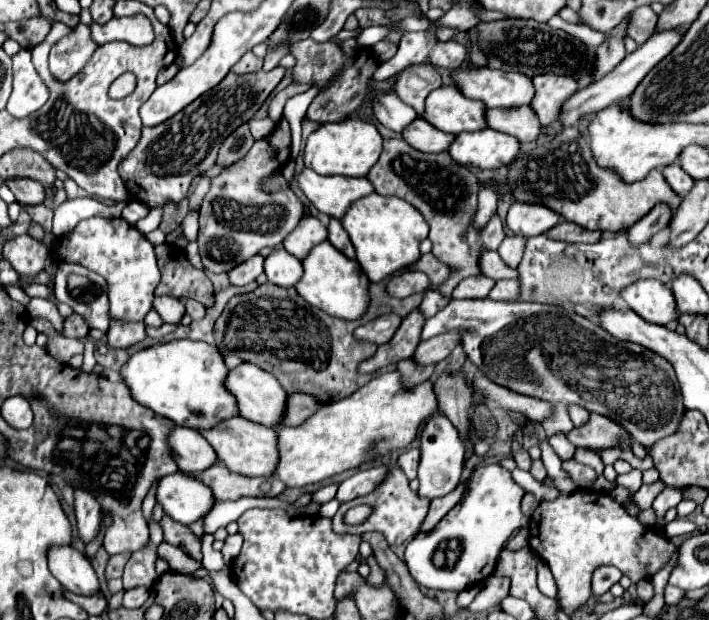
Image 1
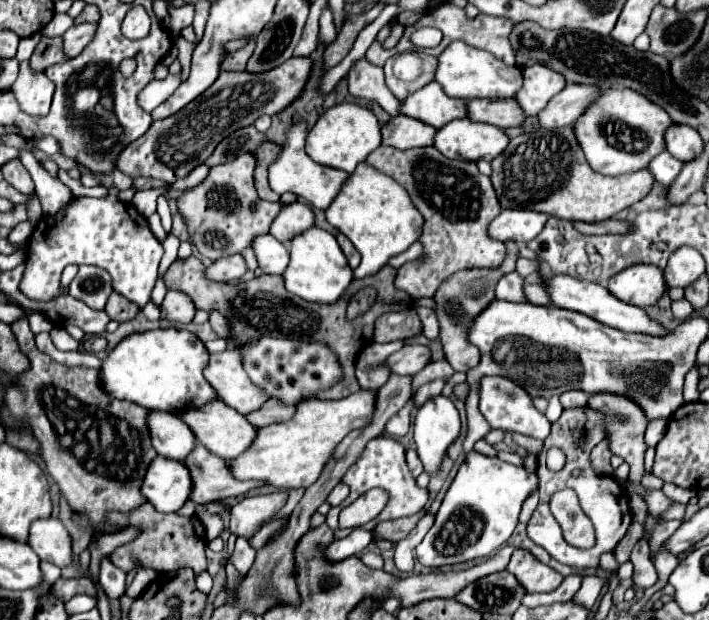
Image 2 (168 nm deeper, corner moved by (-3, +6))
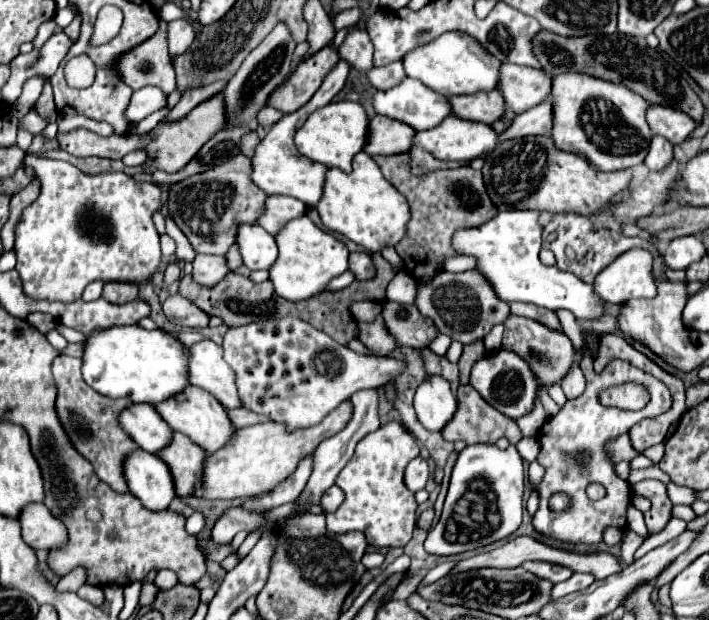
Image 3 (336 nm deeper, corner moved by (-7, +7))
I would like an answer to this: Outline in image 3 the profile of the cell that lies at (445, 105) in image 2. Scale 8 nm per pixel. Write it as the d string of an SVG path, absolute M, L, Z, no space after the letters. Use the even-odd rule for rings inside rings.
M405 78L389 90L377 90L373 96L373 108L377 114L405 122L415 130L435 128L435 124L439 124L443 118L447 118L451 114L451 108L447 108L445 96L431 92L431 88L423 88L423 84L419 80L413 80L413 78Z

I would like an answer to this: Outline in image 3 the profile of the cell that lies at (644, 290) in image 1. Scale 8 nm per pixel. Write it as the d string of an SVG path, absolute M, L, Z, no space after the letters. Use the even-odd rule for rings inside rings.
M631 248L619 254L597 274L593 292L607 304L621 304L631 298L655 298L657 286L651 272L653 256L645 248Z

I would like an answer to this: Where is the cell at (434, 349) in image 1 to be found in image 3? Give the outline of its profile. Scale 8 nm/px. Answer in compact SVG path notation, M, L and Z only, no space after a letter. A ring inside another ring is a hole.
M293 316L229 328L223 338L223 350L225 362L235 372L241 406L267 416L271 422L285 424L287 432L319 424L357 390L385 386L405 368L393 356L363 356L335 344L331 336Z

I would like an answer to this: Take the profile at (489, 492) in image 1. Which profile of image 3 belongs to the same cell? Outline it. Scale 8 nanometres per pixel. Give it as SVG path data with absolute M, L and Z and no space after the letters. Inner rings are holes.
M495 444L465 446L453 466L443 514L437 526L429 532L425 550L439 556L453 556L509 538L521 524L523 488L523 460L515 446L505 450Z

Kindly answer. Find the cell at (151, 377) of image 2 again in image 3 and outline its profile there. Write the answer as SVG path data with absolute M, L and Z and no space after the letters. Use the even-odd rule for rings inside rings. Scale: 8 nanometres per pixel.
M139 324L135 326L111 326L97 328L87 336L83 344L83 380L99 394L109 398L127 398L131 402L147 402L157 404L159 400L167 400L175 392L181 392L187 386L187 346L177 342L171 334L163 330L145 330Z

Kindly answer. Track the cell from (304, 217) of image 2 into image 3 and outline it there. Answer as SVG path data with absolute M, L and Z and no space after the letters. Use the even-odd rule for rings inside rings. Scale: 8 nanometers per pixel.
M267 196L265 212L257 218L257 224L263 226L269 234L275 234L283 224L303 214L305 204L301 200L295 200L291 196Z

